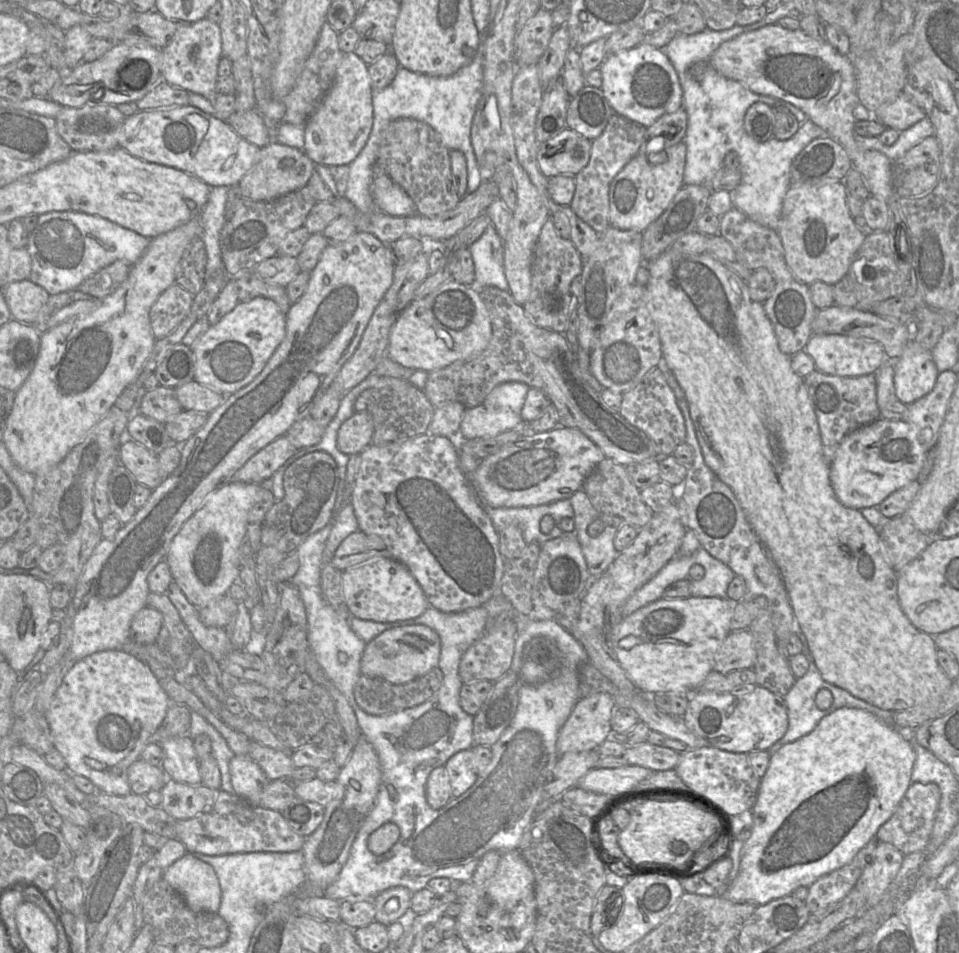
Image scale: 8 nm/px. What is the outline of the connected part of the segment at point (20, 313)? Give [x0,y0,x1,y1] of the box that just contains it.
[1,279,50,324]

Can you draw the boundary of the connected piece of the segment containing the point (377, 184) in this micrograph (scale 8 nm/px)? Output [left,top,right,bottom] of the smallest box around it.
[371,174,416,216]

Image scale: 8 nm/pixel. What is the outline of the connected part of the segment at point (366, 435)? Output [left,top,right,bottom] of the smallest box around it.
[337,411,374,455]

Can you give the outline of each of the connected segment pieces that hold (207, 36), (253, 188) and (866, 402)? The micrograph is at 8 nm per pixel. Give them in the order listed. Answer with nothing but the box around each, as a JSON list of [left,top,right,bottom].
[[161,18,222,106],[237,140,314,201],[803,370,881,464]]

